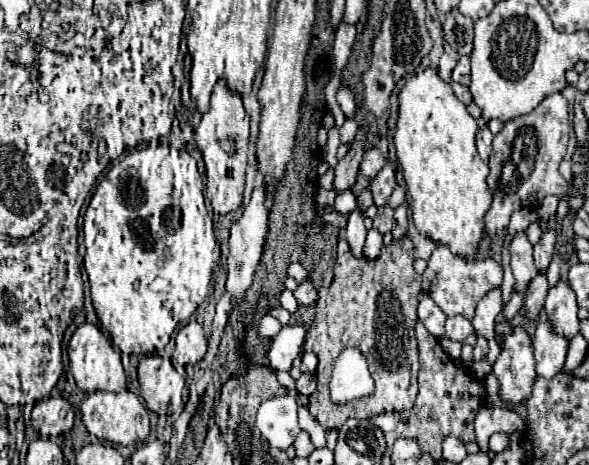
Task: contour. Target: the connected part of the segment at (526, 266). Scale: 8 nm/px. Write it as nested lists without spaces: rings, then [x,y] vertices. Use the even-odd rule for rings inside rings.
[[[517,232],[509,244],[511,254],[511,270],[515,276],[515,290],[521,292],[537,274],[537,268],[533,264],[533,246],[527,240],[525,232]]]

